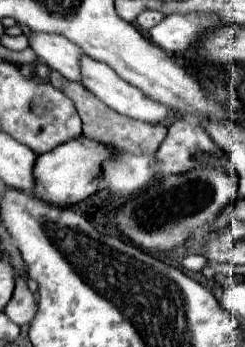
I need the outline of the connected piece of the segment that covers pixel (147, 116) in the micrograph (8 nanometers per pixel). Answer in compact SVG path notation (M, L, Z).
M82 57L82 83L102 103L126 117L146 123L162 123L168 117L168 109L162 103L150 101L140 89L120 79L106 63Z

